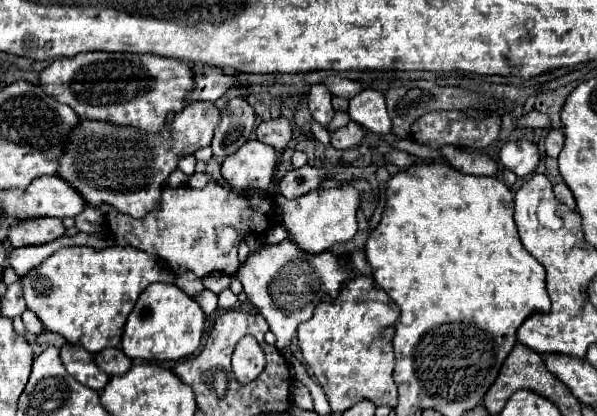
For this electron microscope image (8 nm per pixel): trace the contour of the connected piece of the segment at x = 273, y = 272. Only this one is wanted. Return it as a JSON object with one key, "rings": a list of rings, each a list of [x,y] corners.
{"rings":[[[289,239],[279,245],[265,245],[257,253],[251,253],[247,263],[237,271],[237,277],[241,279],[243,291],[247,293],[249,301],[259,309],[259,313],[275,333],[279,351],[291,343],[299,323],[311,319],[315,305],[325,295],[337,297],[341,285],[351,279],[351,275],[372,276],[363,251],[351,251],[347,255],[333,251],[307,253],[295,243],[289,243]]]}

